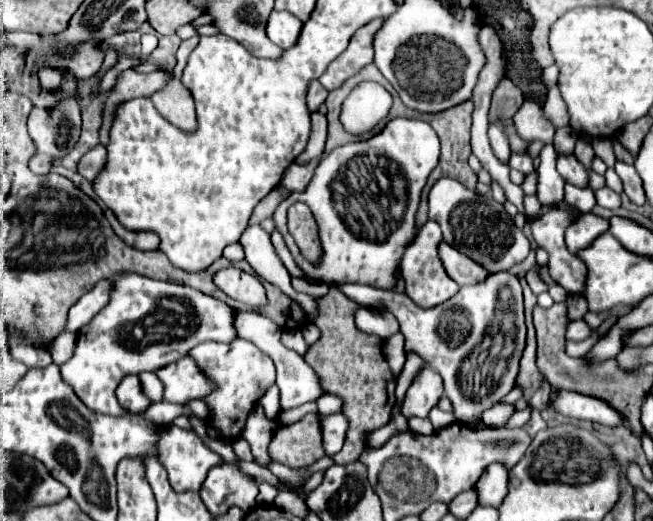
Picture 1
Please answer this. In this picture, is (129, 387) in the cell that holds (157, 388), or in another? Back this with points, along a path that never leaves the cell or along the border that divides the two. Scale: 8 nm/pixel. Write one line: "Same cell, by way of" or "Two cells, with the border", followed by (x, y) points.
Two cells, with the border (138, 374), (143, 393), (152, 401), (152, 403)

